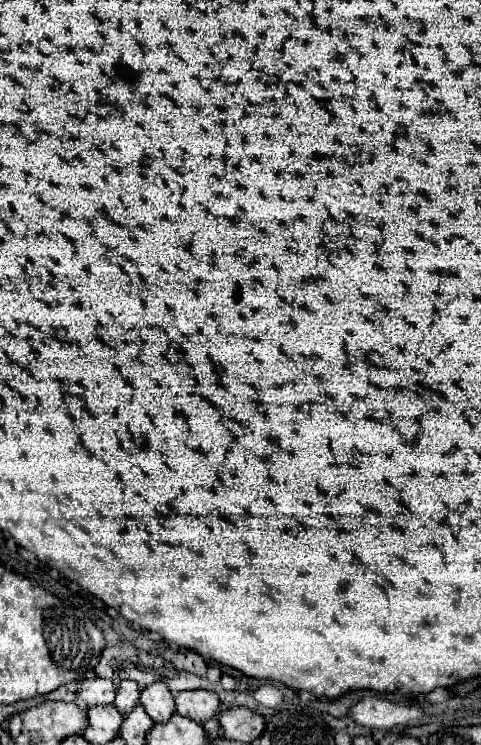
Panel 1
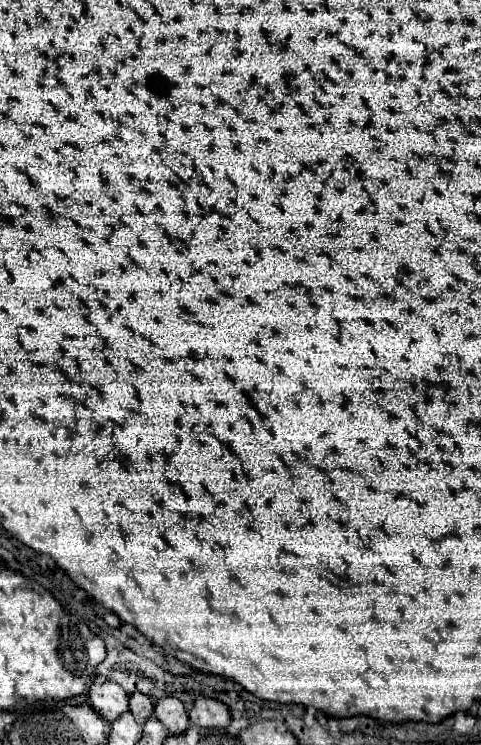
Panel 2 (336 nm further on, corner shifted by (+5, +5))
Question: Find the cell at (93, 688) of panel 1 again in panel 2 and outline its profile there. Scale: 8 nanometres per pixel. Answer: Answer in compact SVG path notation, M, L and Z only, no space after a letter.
M104 681L102 685L90 687L90 705L104 719L114 721L128 711L128 693L114 681Z

